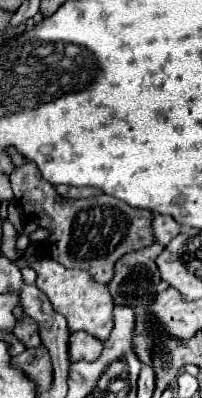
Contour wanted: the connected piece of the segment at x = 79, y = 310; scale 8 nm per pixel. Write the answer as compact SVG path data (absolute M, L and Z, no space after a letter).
M44 258L30 266L38 274L36 286L48 296L54 310L60 312L68 320L70 330L86 330L100 340L106 340L110 336L110 330L114 326L114 320L112 320L114 298L106 284L94 282L94 278L90 278L90 274L86 274L84 270L66 270L60 262L50 260L50 258Z

